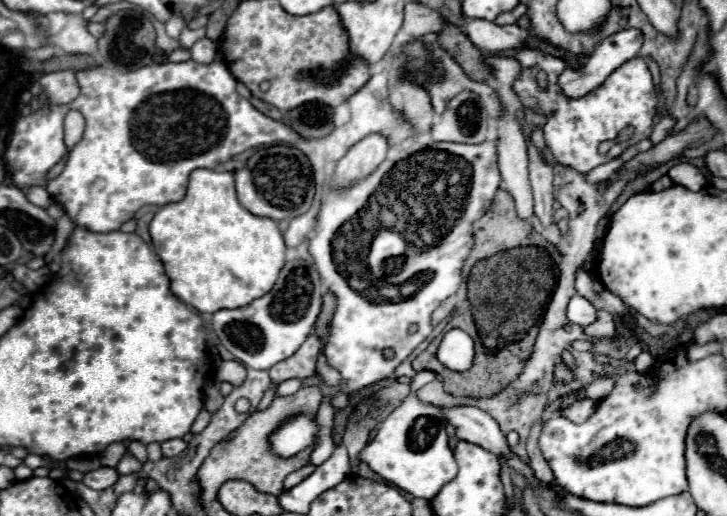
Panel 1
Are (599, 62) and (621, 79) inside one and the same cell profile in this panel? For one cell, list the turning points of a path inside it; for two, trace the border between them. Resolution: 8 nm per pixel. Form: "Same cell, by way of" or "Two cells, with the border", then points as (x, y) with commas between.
Two cells, with the border (581, 98), (602, 86), (606, 78), (612, 72), (618, 70), (622, 64), (638, 57)

